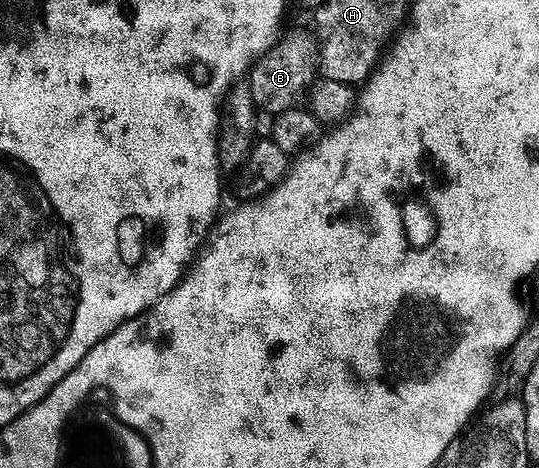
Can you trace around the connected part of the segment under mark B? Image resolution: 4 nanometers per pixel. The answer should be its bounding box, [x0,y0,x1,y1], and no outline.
[246,33,320,115]

